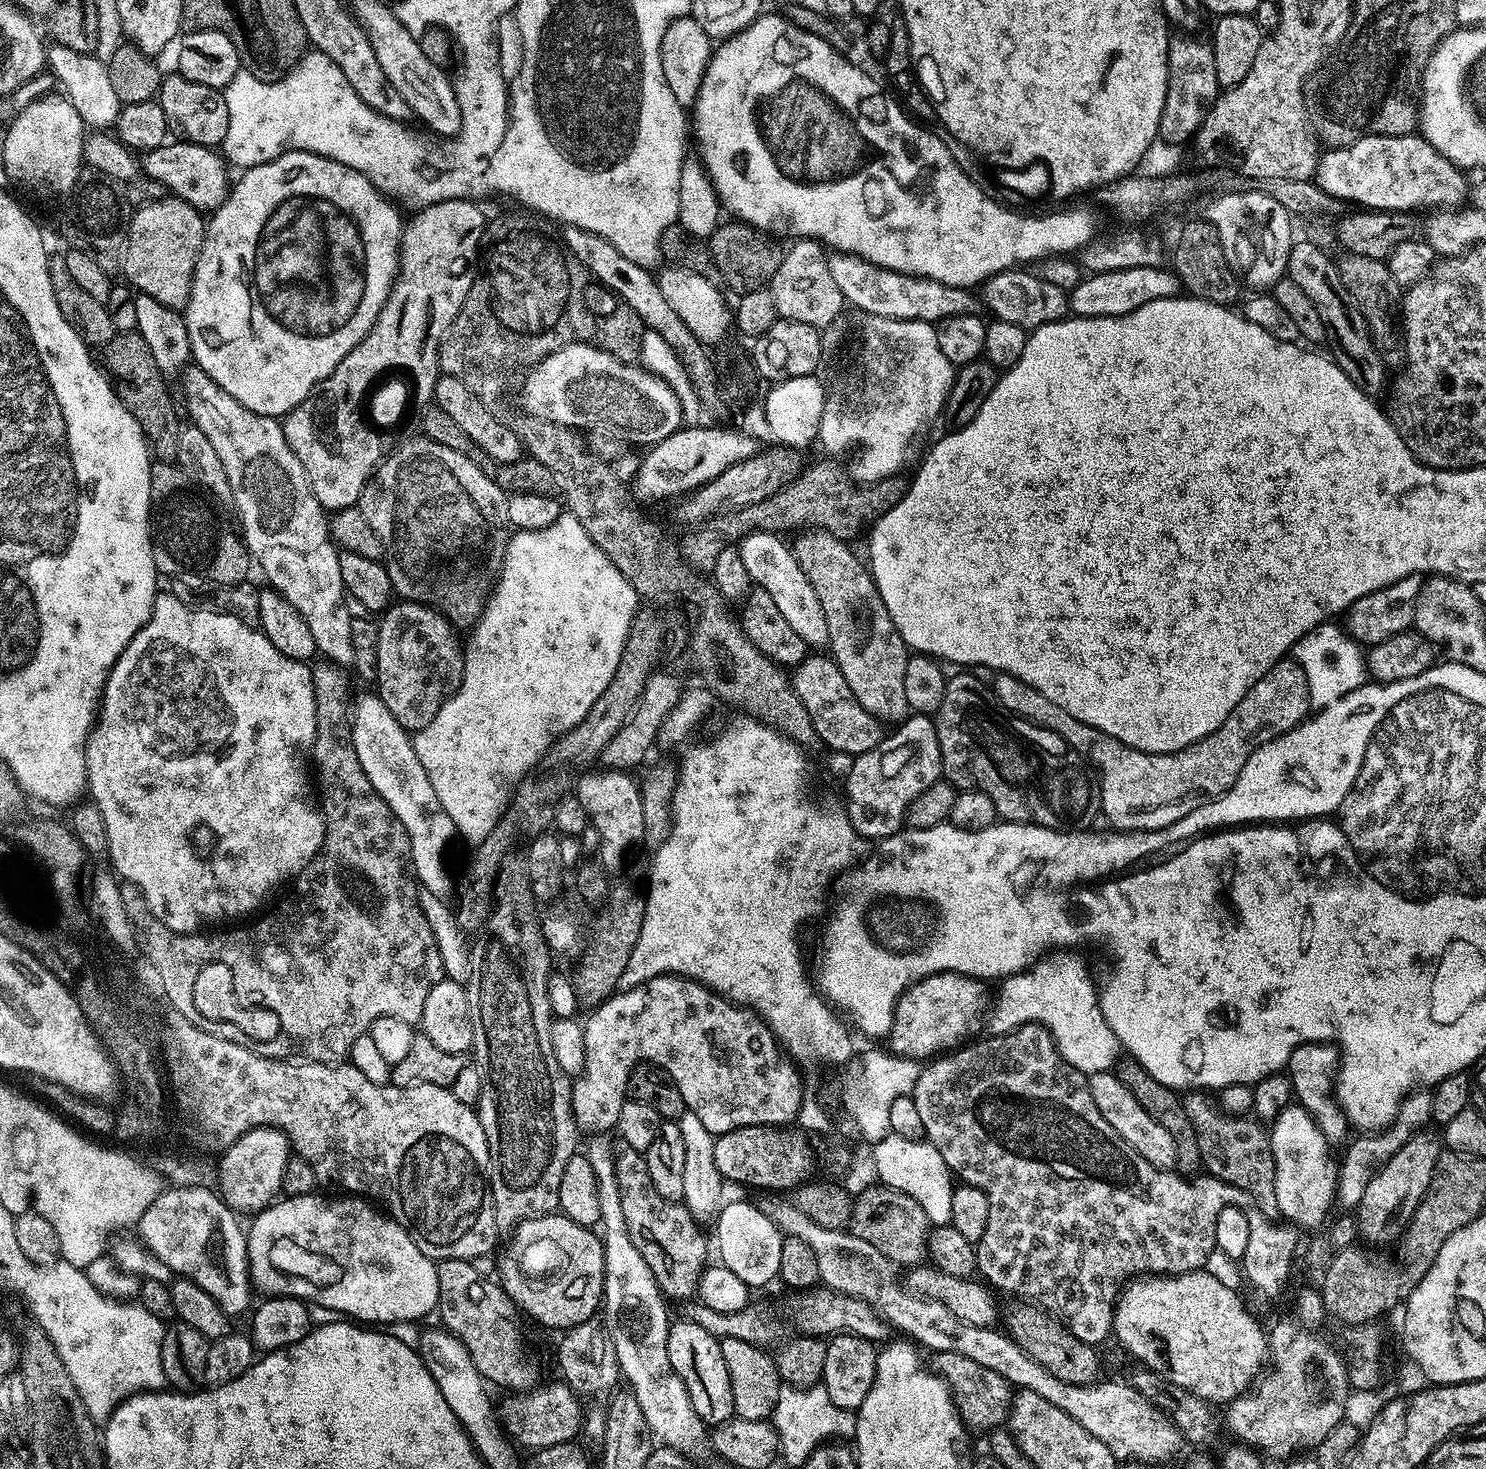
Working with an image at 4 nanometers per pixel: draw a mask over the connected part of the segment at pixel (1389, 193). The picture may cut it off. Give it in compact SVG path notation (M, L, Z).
M1413 134L1410 136L1367 136L1345 148L1328 148L1325 153L1325 156L1323 153L1323 155L1321 155L1316 161L1316 175L1314 177L1315 184L1317 184L1317 186L1326 194L1330 194L1334 198L1343 200L1349 205L1359 206L1364 210L1407 213L1409 210L1412 210L1408 208L1416 208L1422 204L1430 206L1429 208L1435 206L1460 206L1465 203L1466 195L1470 188L1470 184L1467 184L1467 182L1464 181L1465 173L1457 168L1456 165L1450 163L1446 158L1442 158L1442 154L1438 154L1438 150L1434 150L1434 146L1430 146L1430 142L1426 142L1424 137L1419 134Z

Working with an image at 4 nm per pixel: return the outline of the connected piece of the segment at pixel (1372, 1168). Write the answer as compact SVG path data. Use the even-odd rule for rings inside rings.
M1431 1091L1414 1092L1404 1099L1398 1114L1387 1128L1377 1131L1375 1134L1357 1135L1360 1137L1345 1150L1344 1160L1342 1156L1338 1164L1336 1197L1339 1203L1344 1203L1349 1210L1359 1206L1362 1202L1362 1194L1366 1194L1366 1186L1370 1186L1370 1178L1374 1178L1381 1166L1390 1158L1394 1158L1394 1154L1398 1154L1398 1150L1402 1150L1402 1146L1406 1146L1406 1142L1410 1142L1410 1138L1421 1135L1427 1129L1424 1127L1433 1123L1431 1100Z

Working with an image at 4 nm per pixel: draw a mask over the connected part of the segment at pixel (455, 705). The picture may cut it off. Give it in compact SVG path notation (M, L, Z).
M561 514L556 521L542 530L519 530L511 533L508 541L508 549L504 552L504 563L500 565L498 579L485 603L476 623L472 625L466 636L464 650L464 673L460 687L449 696L440 708L433 720L413 737L415 753L419 762L424 760L532 760L538 765L543 755L553 743L565 732L570 731L590 712L592 704L598 700L610 686L614 672L618 669L619 659L622 658L623 648L626 646L628 630L632 619L638 613L638 597L636 591L630 586L630 582L606 558L606 554L586 534L582 522L571 514Z

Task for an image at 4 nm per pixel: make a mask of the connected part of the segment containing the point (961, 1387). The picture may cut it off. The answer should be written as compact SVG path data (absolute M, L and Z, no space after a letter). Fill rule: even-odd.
M949 1352L931 1353L931 1371L948 1385L957 1415L965 1429L987 1434L999 1429L1008 1419L1013 1389L1002 1378L1002 1374L994 1374L994 1370L986 1370L978 1366L978 1362L970 1362L970 1358L962 1358L962 1354Z

